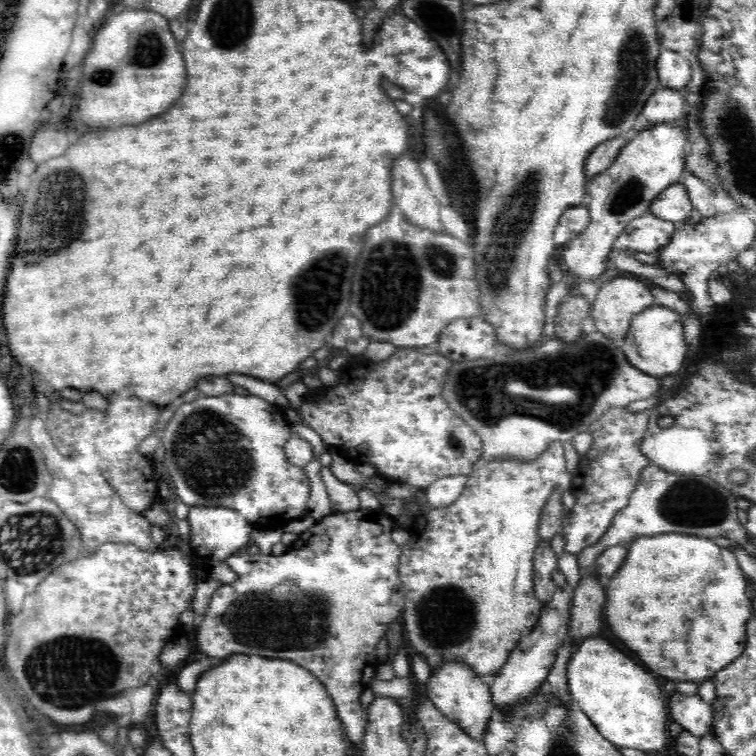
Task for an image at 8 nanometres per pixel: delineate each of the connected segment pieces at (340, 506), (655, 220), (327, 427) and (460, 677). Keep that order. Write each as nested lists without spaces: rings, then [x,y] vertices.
[[[322,466],[320,473],[326,485],[330,504],[334,505],[333,512],[343,513],[360,509],[358,487],[340,482],[336,476],[332,475],[328,466]]]
[[[648,212],[630,220],[617,236],[614,248],[627,252],[650,254],[662,251],[677,231],[674,221],[662,220]]]
[[[399,348],[398,352],[394,352],[390,358],[382,361],[354,361],[347,363],[343,368],[338,371],[338,383],[327,386],[321,385],[315,390],[312,390],[305,397],[305,401],[300,408],[299,415],[303,419],[303,422],[310,426],[312,430],[315,430],[322,438],[323,442],[330,446],[332,449],[337,449],[345,456],[352,464],[362,466],[362,464],[371,464],[376,472],[389,481],[398,481],[410,484],[418,487],[420,490],[424,490],[425,487],[431,486],[436,480],[442,479],[446,476],[466,475],[468,476],[479,464],[480,456],[482,452],[482,439],[478,434],[468,426],[468,423],[453,413],[450,405],[447,404],[446,398],[438,396],[438,376],[447,376],[450,370],[453,368],[453,362],[436,354],[422,354],[417,349]]]
[[[450,668],[450,672],[442,672],[442,676],[430,676],[426,684],[426,694],[433,705],[447,719],[457,724],[467,736],[475,740],[485,740],[486,728],[490,723],[490,718],[495,714],[495,704],[492,703],[492,696],[488,685],[488,680],[478,676],[484,684],[478,684],[470,672],[462,672],[462,668]]]

